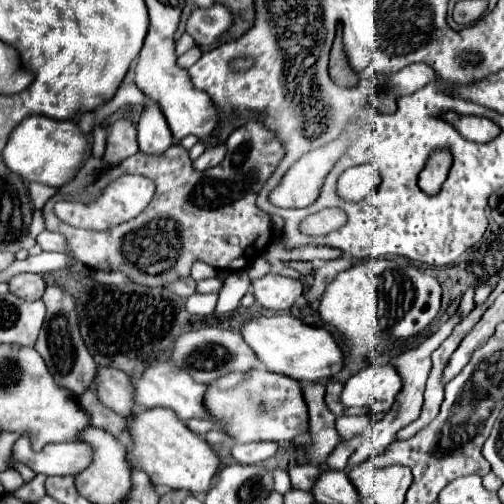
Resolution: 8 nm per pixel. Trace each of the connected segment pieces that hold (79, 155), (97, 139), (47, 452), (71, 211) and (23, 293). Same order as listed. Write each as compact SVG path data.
M45 116L25 118L13 132L3 150L3 162L15 170L25 182L43 182L55 188L65 186L81 170L89 148L87 134L83 134L73 120L51 120Z
M95 126L95 130L93 130L93 156L95 158L103 156L105 142L107 142L107 128L105 126Z
M21 436L13 446L13 456L27 464L35 474L75 476L93 460L93 448L87 442L45 444L41 450L31 448L31 440Z
M121 176L117 178L115 182L111 182L103 194L93 202L93 204L79 204L79 202L67 202L67 200L61 200L55 204L55 214L69 226L75 226L75 228L85 228L85 230L97 230L97 232L103 232L103 230L109 230L121 222L127 222L131 218L135 218L139 212L145 210L145 206L151 202L153 198L153 182L147 180L145 176Z
M17 274L9 282L9 288L23 300L39 300L45 292L45 280L41 274Z

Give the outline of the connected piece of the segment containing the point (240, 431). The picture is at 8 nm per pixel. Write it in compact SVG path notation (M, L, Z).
M267 370L227 374L227 378L219 378L219 382L213 382L207 388L205 406L219 420L219 428L231 434L237 442L291 442L295 436L301 434L301 422L303 432L307 432L309 428L307 406L299 388L301 386L297 380Z

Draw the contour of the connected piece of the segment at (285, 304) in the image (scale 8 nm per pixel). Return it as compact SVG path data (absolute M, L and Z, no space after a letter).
M265 274L263 278L253 282L253 294L263 308L287 310L303 294L303 286L299 280L287 276Z

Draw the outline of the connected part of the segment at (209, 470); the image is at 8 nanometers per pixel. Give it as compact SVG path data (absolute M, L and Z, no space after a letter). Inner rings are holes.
M155 408L137 412L129 428L133 436L133 446L129 450L131 466L139 466L143 472L147 472L155 486L169 486L171 490L185 490L195 496L207 494L219 468L219 454L205 442L203 436L191 432L173 410Z

